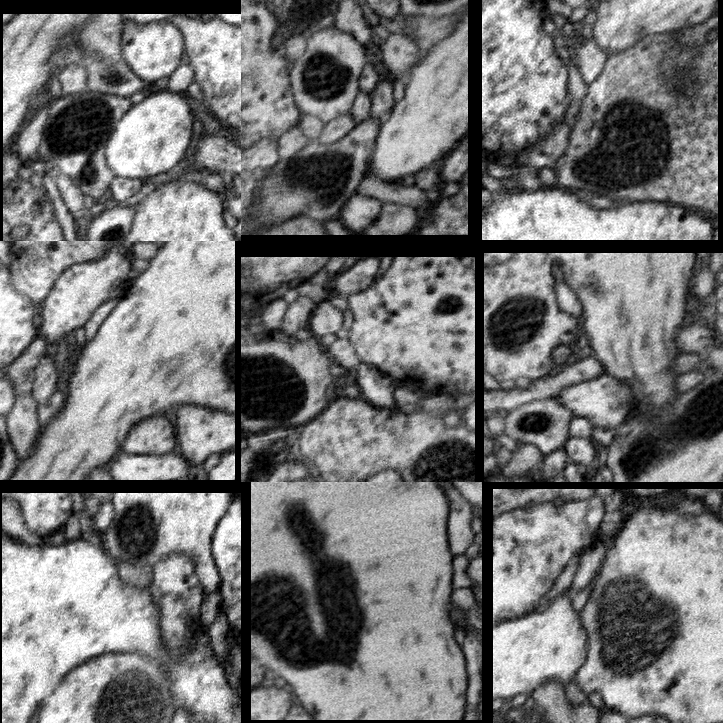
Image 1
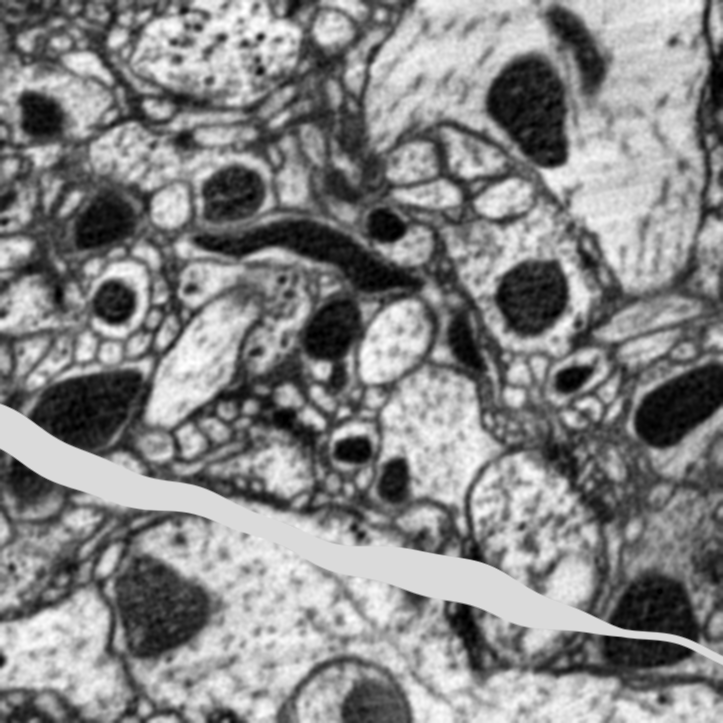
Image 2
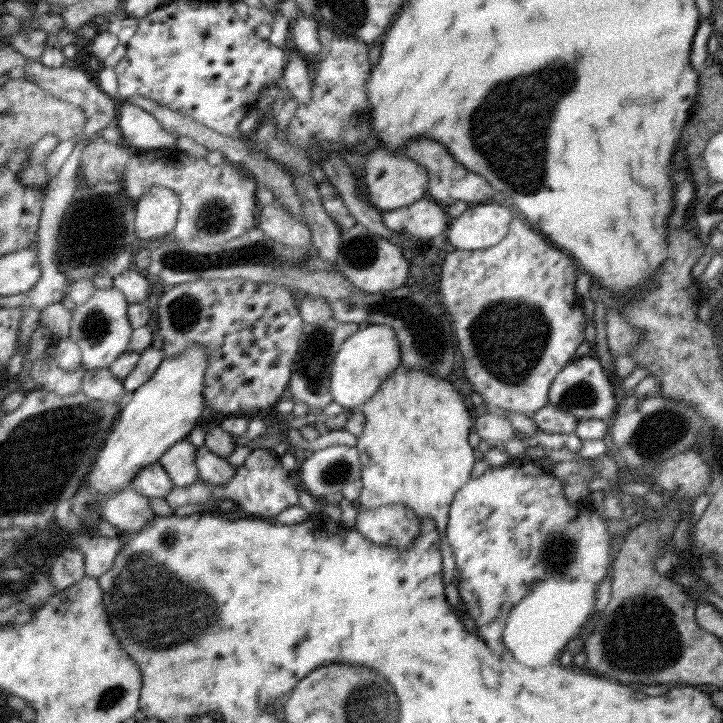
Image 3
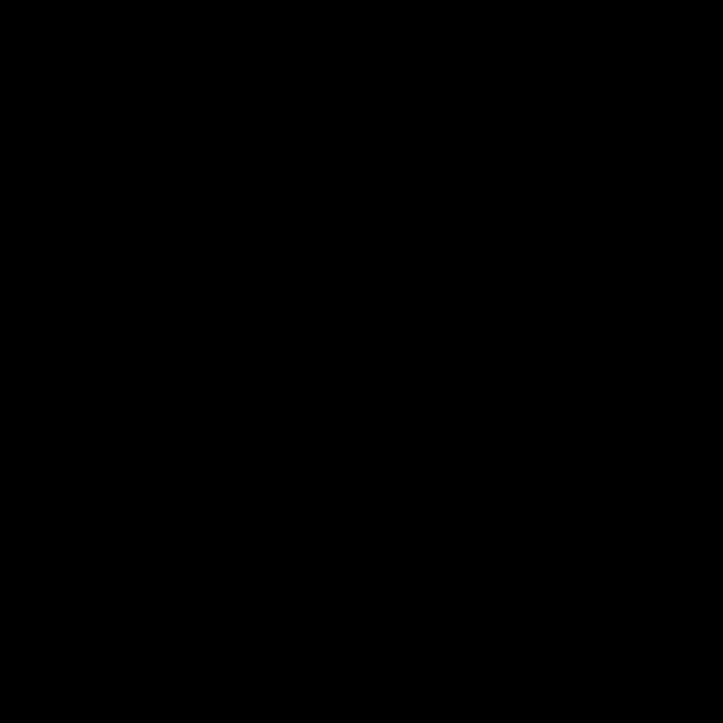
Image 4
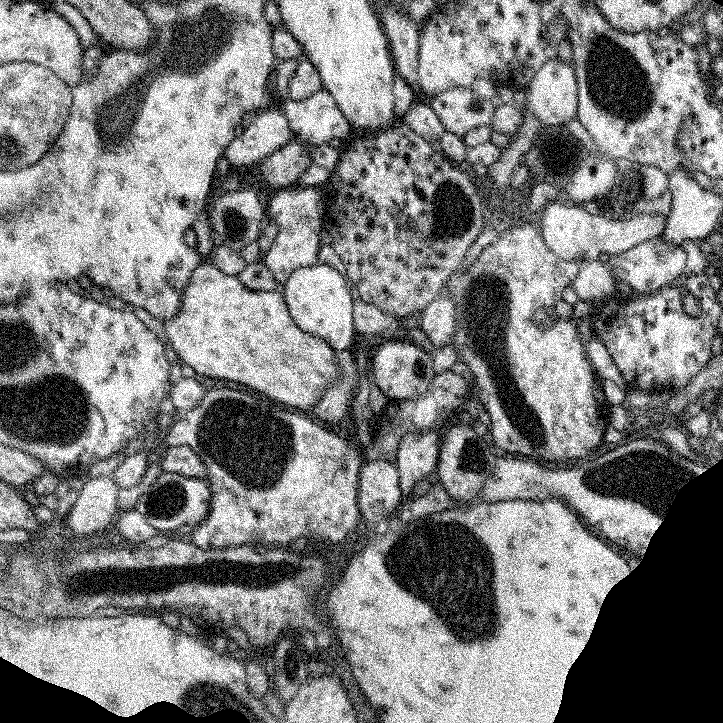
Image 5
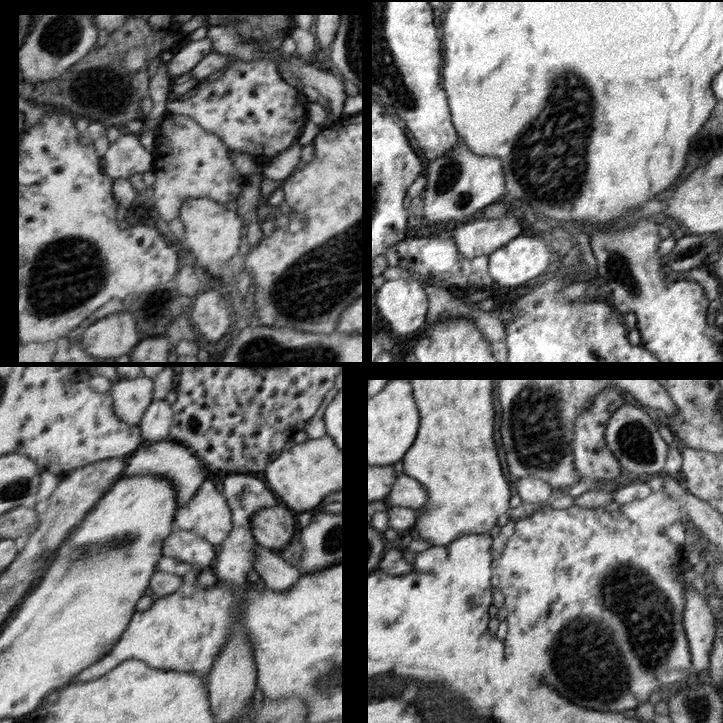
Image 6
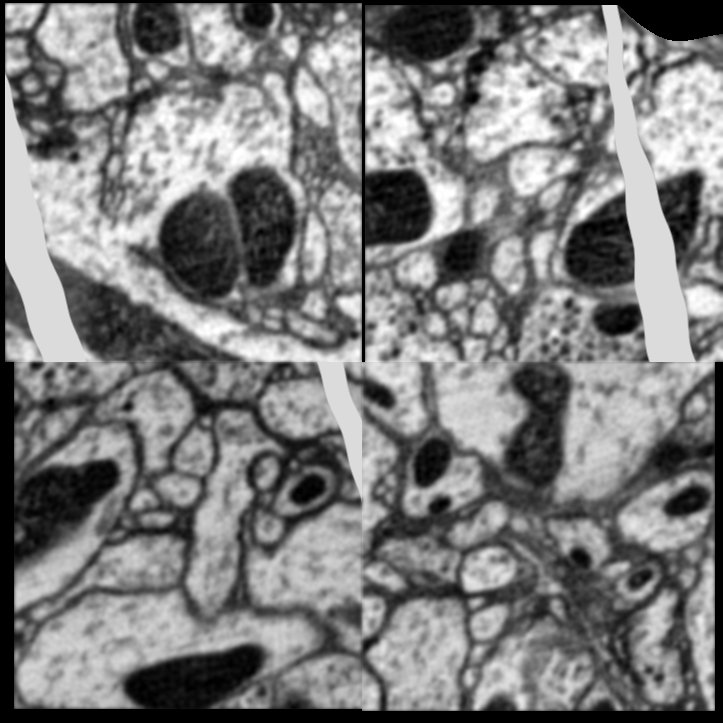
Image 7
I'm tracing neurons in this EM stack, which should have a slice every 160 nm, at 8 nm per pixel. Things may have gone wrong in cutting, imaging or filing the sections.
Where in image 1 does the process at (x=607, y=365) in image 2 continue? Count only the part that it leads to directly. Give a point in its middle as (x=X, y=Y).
(x=545, y=423)

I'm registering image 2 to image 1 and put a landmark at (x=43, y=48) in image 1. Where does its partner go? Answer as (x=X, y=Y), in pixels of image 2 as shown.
(x=301, y=250)

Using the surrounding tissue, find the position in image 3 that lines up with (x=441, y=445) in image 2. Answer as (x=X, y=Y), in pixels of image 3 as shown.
(x=425, y=465)

